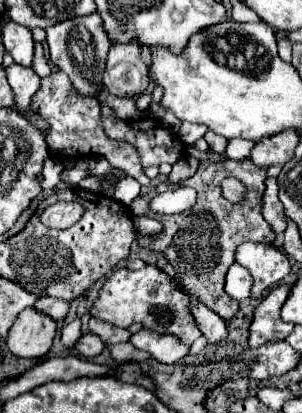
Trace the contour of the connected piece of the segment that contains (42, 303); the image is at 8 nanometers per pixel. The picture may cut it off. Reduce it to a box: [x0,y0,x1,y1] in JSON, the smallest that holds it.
[34,296,70,320]

